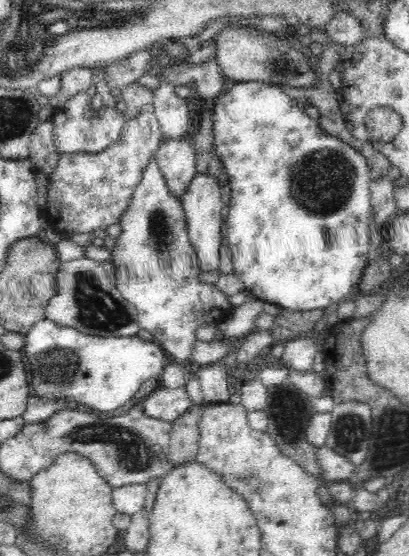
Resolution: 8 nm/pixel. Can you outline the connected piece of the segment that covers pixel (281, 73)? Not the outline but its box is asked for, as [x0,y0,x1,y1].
[213,26,321,89]

